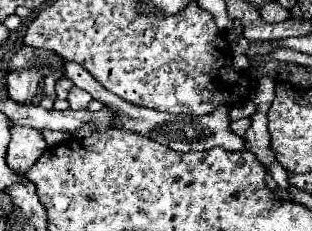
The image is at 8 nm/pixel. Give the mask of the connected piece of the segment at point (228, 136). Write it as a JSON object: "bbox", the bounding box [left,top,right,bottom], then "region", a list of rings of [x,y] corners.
{"bbox":[64,62,246,152],"region":[[[66,62],[64,72],[66,72],[66,78],[70,78],[74,82],[74,86],[86,90],[88,94],[92,94],[92,98],[100,100],[102,104],[112,106],[112,112],[114,112],[112,128],[128,128],[128,130],[140,132],[144,136],[152,136],[152,140],[156,140],[168,148],[174,148],[178,152],[212,150],[214,146],[220,146],[226,150],[246,150],[244,136],[230,130],[230,106],[226,106],[226,104],[218,104],[206,116],[176,116],[176,114],[168,114],[168,112],[160,112],[160,110],[152,110],[152,108],[134,106],[134,104],[128,104],[126,100],[120,100],[116,94],[102,88],[100,82],[92,80],[92,76],[84,68],[80,68],[80,64]]]}

